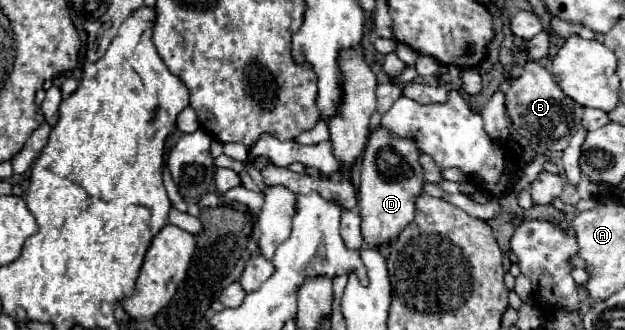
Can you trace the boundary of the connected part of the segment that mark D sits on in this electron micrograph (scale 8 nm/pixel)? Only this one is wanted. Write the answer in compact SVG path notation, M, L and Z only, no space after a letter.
M378 125L362 153L362 173L358 189L358 209L362 217L362 235L366 245L378 247L394 237L414 219L414 203L424 187L420 149L414 137L398 137Z

